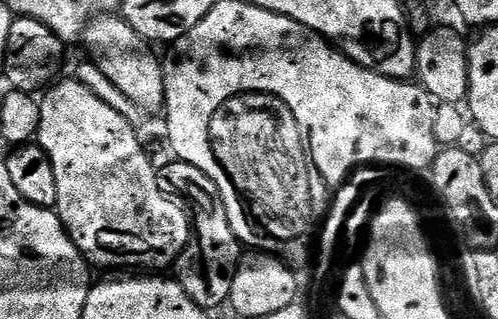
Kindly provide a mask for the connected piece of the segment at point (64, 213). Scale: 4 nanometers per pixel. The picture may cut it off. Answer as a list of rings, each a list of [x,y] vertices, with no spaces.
[[[70,78],[58,79],[40,97],[41,117],[39,118],[39,130],[35,137],[36,143],[41,145],[42,150],[51,158],[51,166],[55,170],[55,186],[57,187],[57,207],[55,209],[61,218],[61,225],[68,232],[69,236],[75,242],[75,246],[85,257],[86,261],[92,262],[94,265],[106,264],[109,268],[129,268],[125,270],[165,270],[172,265],[184,253],[185,248],[191,239],[191,217],[184,207],[172,196],[163,194],[163,190],[159,190],[159,182],[157,181],[158,169],[153,168],[153,160],[145,153],[145,148],[141,145],[138,129],[134,128],[131,122],[127,120],[117,110],[113,109],[107,102],[101,100],[98,94],[95,94],[81,80]]]

